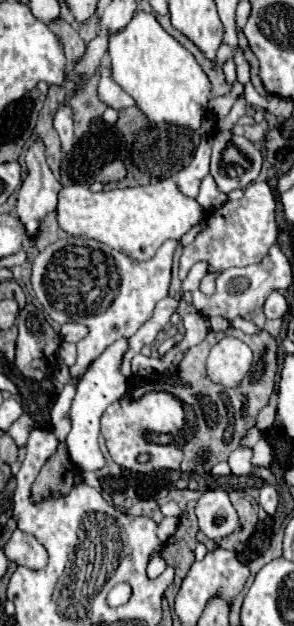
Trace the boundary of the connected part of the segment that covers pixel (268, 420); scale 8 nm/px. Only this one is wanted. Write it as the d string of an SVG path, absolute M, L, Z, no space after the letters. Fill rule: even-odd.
M273 394L269 404L260 411L256 418L256 427L259 428L260 431L265 431L273 425L276 417L276 406L277 396Z

